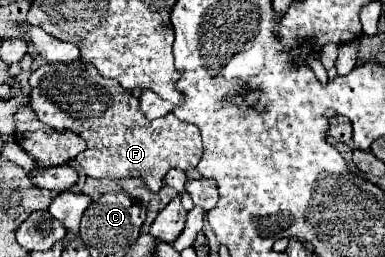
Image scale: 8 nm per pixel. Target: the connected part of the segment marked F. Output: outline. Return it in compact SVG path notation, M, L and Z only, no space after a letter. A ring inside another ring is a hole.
M81 60L69 64L45 64L31 72L29 78L31 88L31 108L37 112L39 120L47 126L55 126L55 130L75 130L85 142L87 150L75 158L75 166L79 172L91 178L127 178L139 176L145 180L149 190L159 190L163 176L171 168L191 170L201 160L201 134L195 124L183 122L173 114L167 114L157 120L145 118L139 110L139 98L131 94L131 90L121 88L119 82L111 78L103 78L95 66L85 64Z

